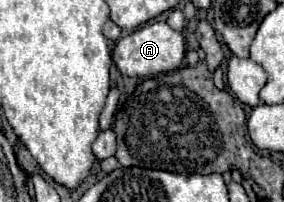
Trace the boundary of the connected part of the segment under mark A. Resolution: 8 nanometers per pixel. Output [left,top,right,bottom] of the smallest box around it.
[112,21,186,77]

